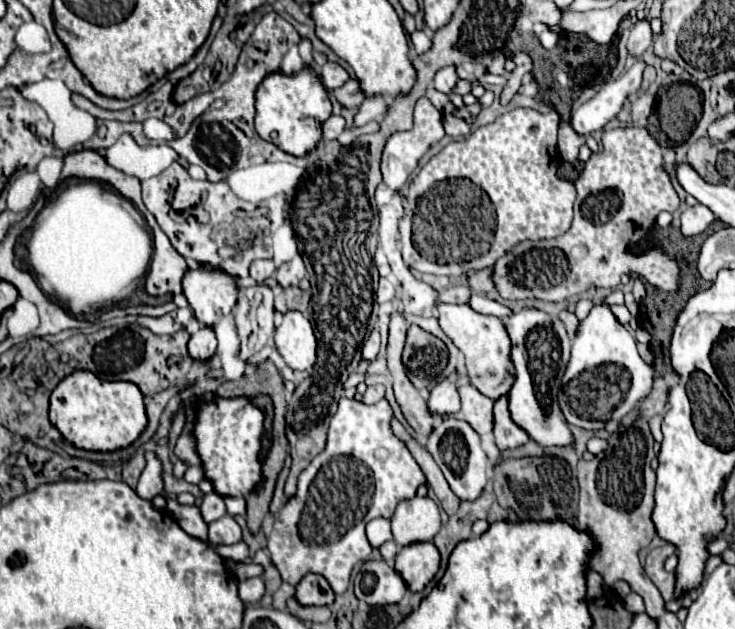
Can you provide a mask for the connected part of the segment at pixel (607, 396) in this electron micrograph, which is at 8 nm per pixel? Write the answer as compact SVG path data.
M594 305L586 319L580 321L576 337L572 339L572 357L566 365L566 371L562 375L562 393L566 397L562 415L568 423L582 427L582 429L604 429L606 419L622 419L626 413L630 413L640 401L650 393L654 381L654 371L636 351L636 339L624 329L624 325L614 317L608 305Z

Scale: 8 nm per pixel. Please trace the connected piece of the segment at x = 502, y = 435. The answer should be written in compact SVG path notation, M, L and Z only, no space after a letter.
M508 395L506 397L500 397L494 405L494 419L496 419L496 425L494 425L494 437L496 437L496 443L498 447L504 451L508 447L518 447L518 445L524 445L528 443L528 433L514 425L512 417L510 417L510 409L508 409Z

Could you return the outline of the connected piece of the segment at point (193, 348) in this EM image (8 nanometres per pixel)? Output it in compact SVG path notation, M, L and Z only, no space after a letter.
M202 327L196 335L190 337L188 341L188 351L194 359L210 359L216 351L216 337L214 337L214 329L206 329Z

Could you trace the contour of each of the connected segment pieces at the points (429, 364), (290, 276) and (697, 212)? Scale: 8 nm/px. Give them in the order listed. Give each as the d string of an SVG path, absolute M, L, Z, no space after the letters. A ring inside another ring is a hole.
M412 325L408 329L402 363L412 385L418 389L426 389L446 367L448 349L438 337L420 329L418 325Z
M296 255L292 261L280 265L278 271L276 271L276 279L278 279L278 283L282 287L294 287L294 285L298 285L304 279L304 275L306 275L306 267L304 267L300 255Z
M704 205L688 207L688 209L682 213L682 217L680 217L682 235L686 235L686 237L698 235L698 233L702 233L712 221L714 221L714 213L712 213L708 207L704 207Z

